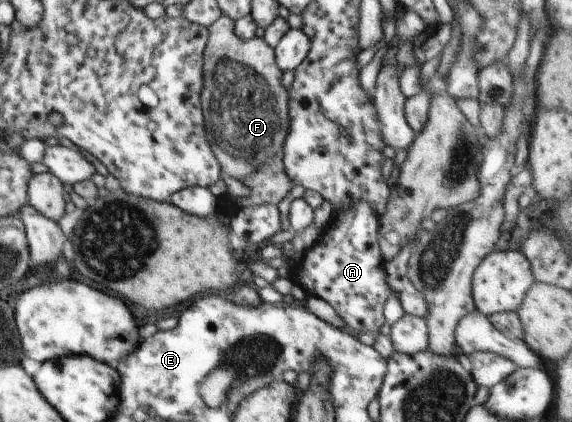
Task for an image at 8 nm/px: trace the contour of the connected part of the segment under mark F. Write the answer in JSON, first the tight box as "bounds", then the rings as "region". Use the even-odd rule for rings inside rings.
{"bounds":[200,16,289,182],"region":[[[220,16],[207,27],[208,44],[202,52],[202,93],[200,108],[204,116],[206,140],[218,160],[221,174],[240,182],[250,178],[252,172],[262,168],[266,160],[283,156],[284,140],[289,130],[289,91],[282,85],[283,71],[277,66],[274,49],[263,38],[253,37],[240,40],[234,32],[234,21]]]}

